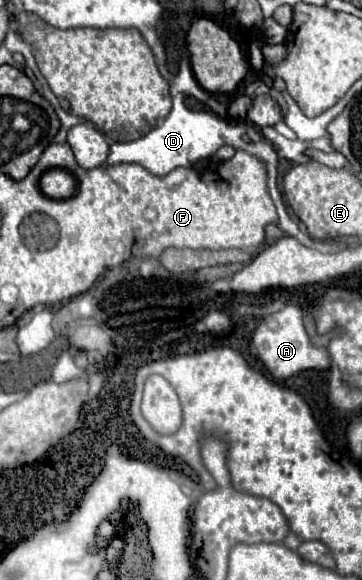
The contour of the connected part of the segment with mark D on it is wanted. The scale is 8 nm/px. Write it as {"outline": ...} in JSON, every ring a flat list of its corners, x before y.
{"outline":[[190,111,190,113,170,113,156,129,148,135,128,141,112,143,108,163,138,163,150,173,164,175,176,167,190,167,200,159,206,159,218,151,222,145,234,145,236,149,244,145,242,141,244,125,234,119,222,119,208,111]]}

